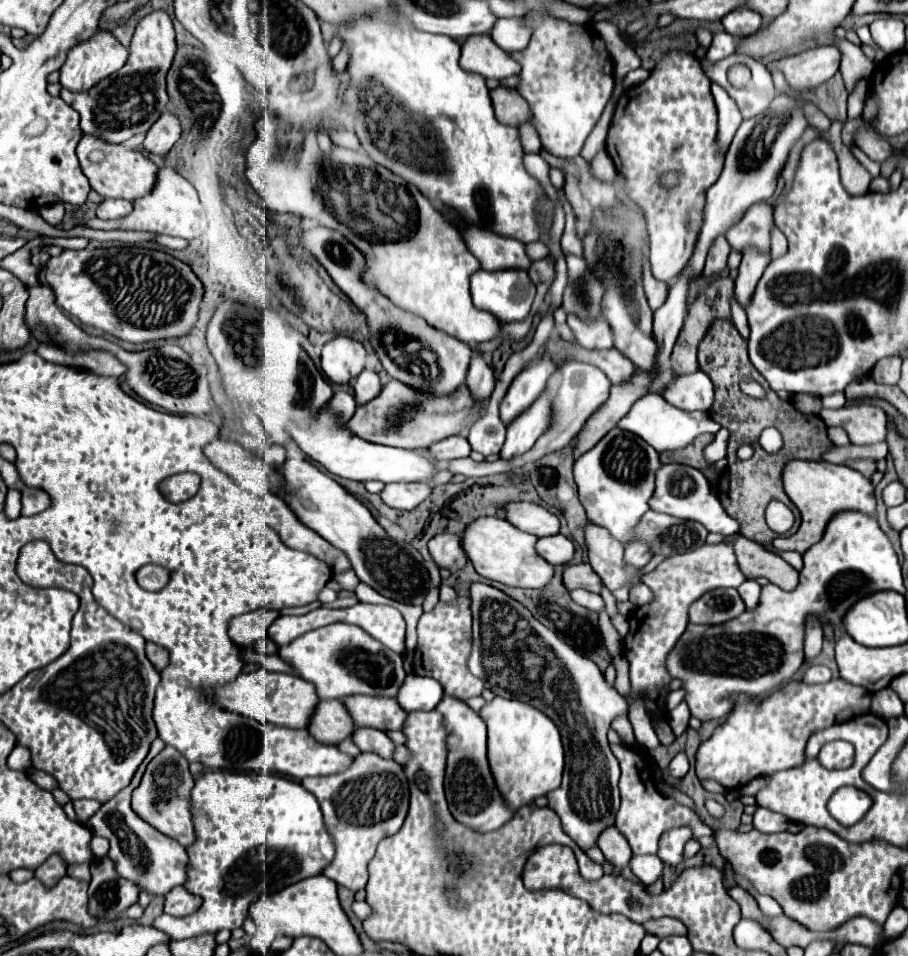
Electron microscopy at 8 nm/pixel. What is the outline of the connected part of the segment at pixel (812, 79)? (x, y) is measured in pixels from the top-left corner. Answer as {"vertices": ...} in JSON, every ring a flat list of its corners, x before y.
{"vertices":[[816,46,794,56,770,62,766,68,784,74,794,90,808,90,830,80,840,66,840,52,836,46]]}

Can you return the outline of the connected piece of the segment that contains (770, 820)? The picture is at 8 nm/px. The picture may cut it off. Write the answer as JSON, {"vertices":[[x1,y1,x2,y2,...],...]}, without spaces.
{"vertices":[[758,806,754,812,754,828,760,832,782,832,788,826,788,818]]}

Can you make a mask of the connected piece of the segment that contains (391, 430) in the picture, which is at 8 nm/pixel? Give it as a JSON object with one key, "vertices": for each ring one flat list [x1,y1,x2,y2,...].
{"vertices":[[390,380,376,398,356,408,356,414,352,416,348,428,352,428,356,436,374,444,398,448,430,448,438,440,468,430,482,412,484,408,478,408,478,402,472,398,472,392,466,384,462,384,452,394,438,396,432,392,426,394,414,390,400,380]]}

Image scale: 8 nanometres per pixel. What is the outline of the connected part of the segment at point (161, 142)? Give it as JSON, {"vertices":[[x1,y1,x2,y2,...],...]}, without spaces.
{"vertices":[[164,112,148,130,144,148,148,152,164,158,164,156,168,156,168,152,172,150,172,146,176,144,178,138,180,138,180,124,178,124,176,116,172,116,170,112]]}

